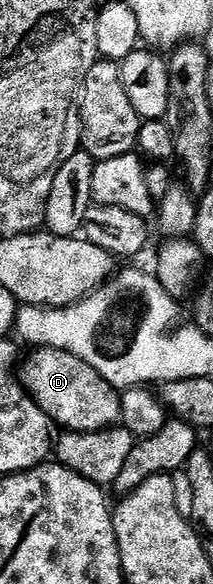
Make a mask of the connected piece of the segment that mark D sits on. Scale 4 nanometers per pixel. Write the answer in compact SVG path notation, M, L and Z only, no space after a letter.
M39 347L31 354L20 370L23 386L57 427L66 432L96 432L110 429L121 419L121 395L96 368L62 349Z

